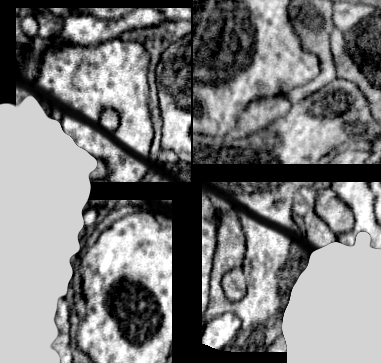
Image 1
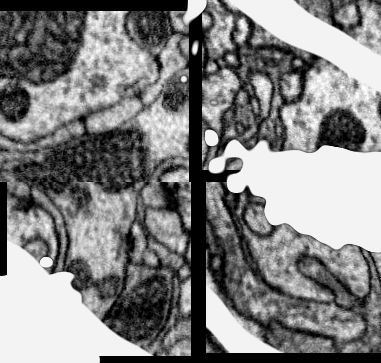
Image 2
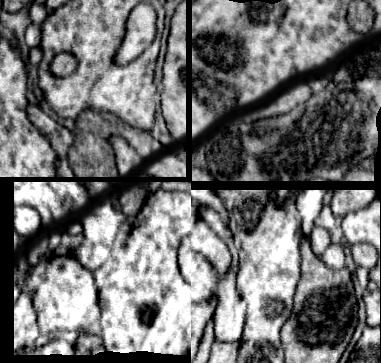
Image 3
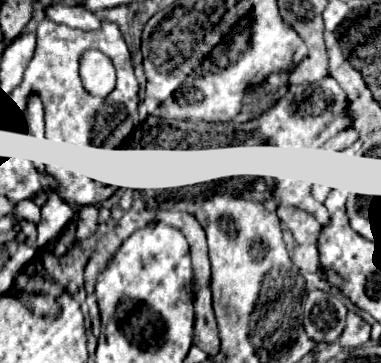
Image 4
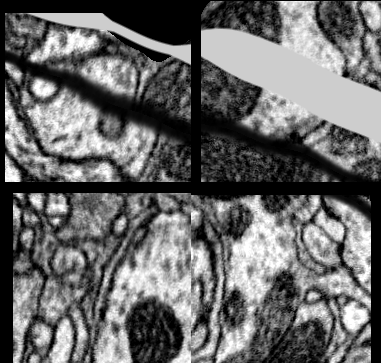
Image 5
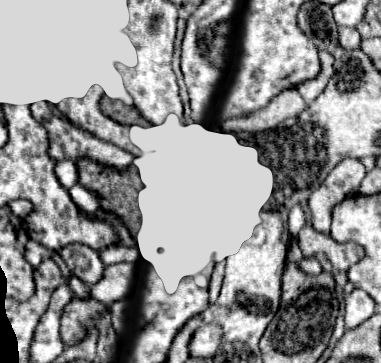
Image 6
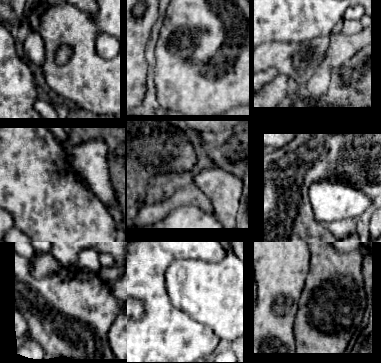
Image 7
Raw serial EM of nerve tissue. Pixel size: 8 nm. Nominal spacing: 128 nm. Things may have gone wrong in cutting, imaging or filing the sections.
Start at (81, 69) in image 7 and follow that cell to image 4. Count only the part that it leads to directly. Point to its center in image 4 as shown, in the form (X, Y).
(55, 72)

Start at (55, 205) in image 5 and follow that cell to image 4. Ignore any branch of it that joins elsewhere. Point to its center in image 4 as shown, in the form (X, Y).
(58, 214)

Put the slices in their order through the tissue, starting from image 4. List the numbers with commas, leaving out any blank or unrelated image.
4, 1, 5, 2, 6, 3, 7

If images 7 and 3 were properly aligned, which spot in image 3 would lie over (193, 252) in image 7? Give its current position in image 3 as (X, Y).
(194, 246)

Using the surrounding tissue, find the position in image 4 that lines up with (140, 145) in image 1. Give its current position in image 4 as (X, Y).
(133, 107)

